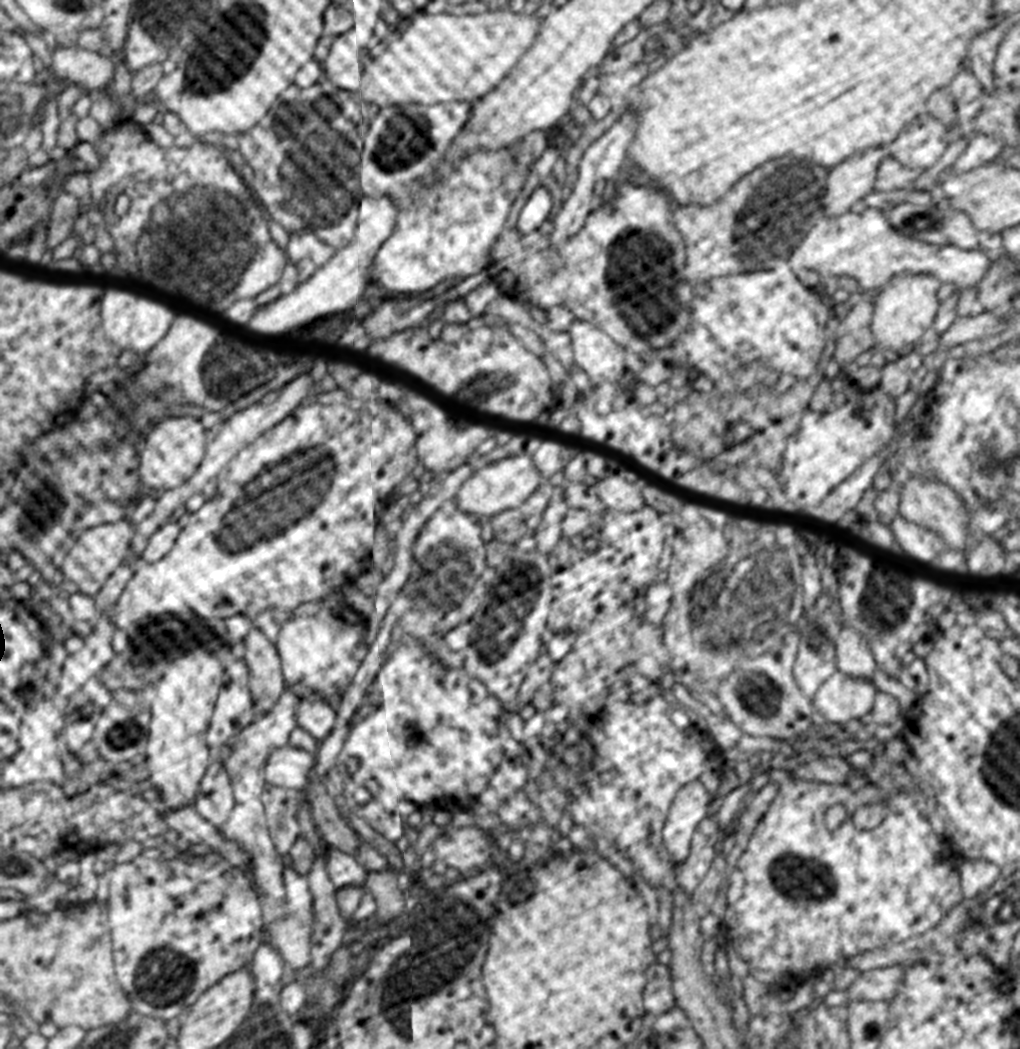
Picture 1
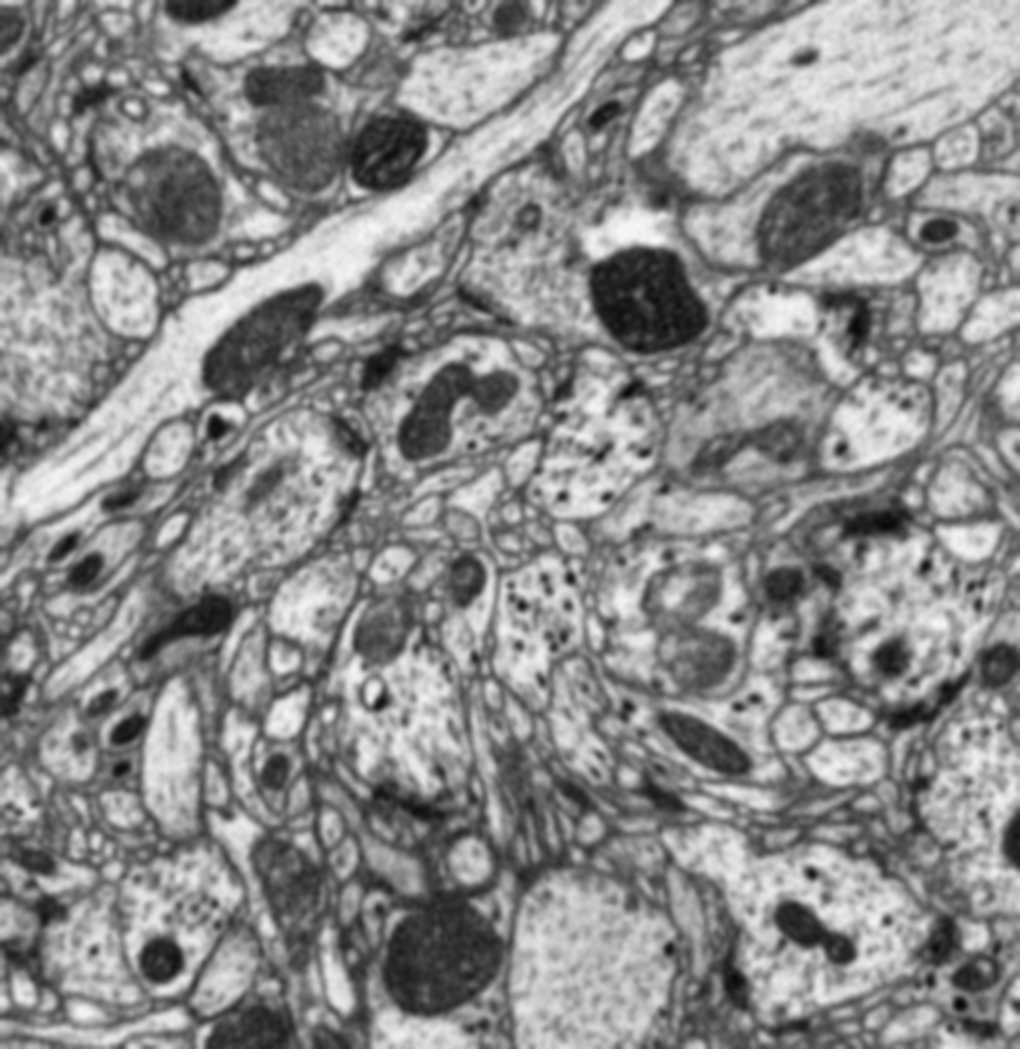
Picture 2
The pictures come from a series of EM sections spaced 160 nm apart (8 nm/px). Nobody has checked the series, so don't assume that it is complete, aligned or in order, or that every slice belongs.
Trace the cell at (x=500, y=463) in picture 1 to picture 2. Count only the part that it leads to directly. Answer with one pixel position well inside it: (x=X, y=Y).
(x=475, y=499)

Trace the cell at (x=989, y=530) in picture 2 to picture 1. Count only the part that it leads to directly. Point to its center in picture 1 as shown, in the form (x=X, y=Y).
(x=920, y=544)

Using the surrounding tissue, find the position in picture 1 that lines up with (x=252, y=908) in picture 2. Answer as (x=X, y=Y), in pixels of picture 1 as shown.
(x=255, y=932)

